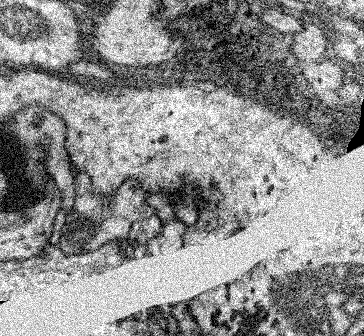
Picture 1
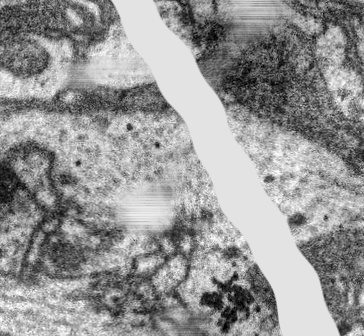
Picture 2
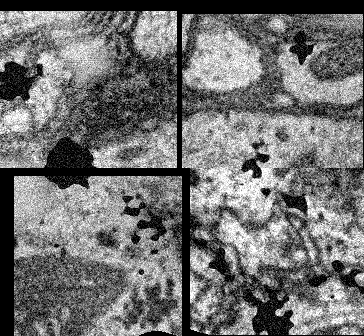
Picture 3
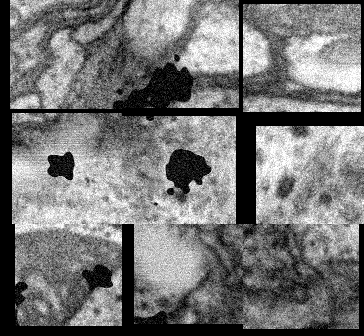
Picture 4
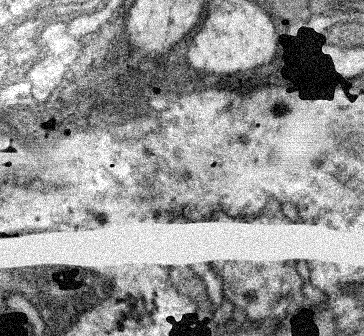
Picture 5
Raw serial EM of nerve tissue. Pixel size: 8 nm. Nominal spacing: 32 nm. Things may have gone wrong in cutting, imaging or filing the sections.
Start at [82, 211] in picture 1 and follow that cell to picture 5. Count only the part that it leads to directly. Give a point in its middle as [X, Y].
[266, 285]

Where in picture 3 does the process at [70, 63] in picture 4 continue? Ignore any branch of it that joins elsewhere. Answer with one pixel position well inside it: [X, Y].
[53, 73]

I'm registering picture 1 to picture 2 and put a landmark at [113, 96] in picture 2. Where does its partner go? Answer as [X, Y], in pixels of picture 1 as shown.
[128, 72]

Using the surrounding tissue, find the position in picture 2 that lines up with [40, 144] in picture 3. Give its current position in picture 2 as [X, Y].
[343, 134]

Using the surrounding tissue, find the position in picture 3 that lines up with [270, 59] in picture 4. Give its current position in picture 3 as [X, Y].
[265, 68]

